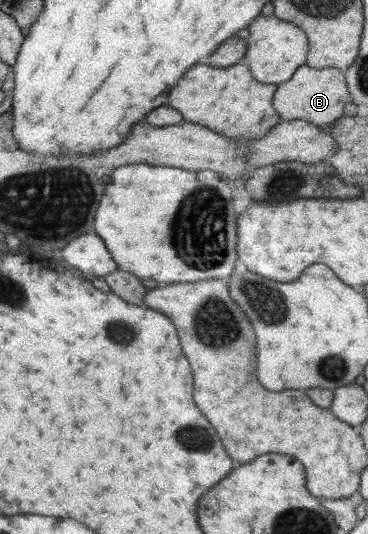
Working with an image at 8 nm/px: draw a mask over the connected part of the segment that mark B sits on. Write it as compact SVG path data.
M301 65L293 76L276 88L272 100L273 107L281 120L305 120L321 127L331 125L343 116L344 108L351 101L346 78L338 68L311 68Z

